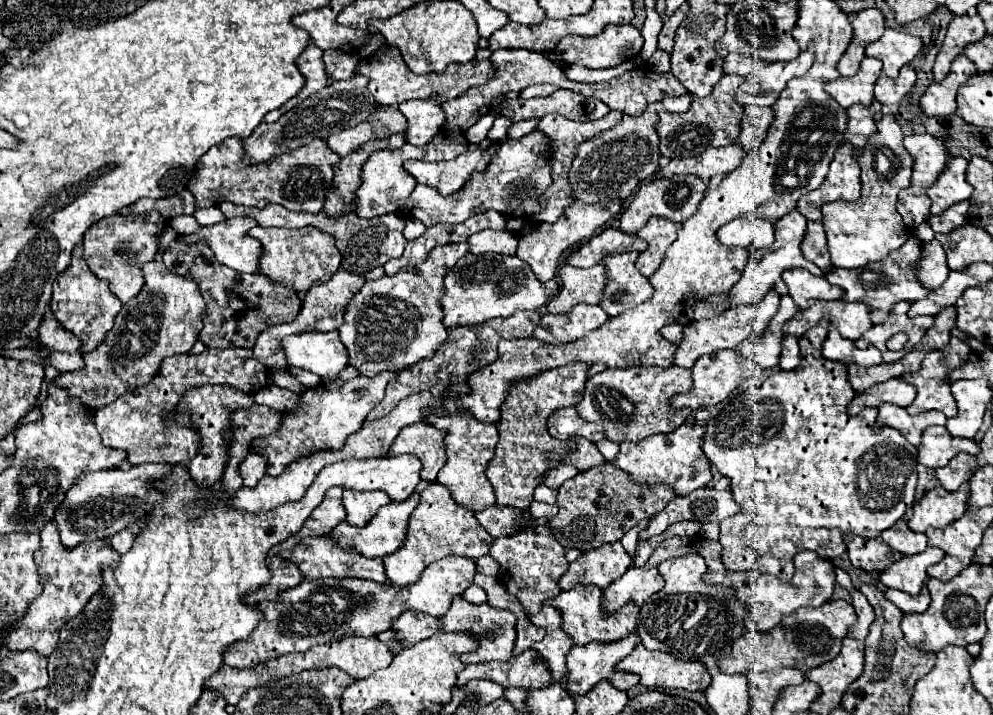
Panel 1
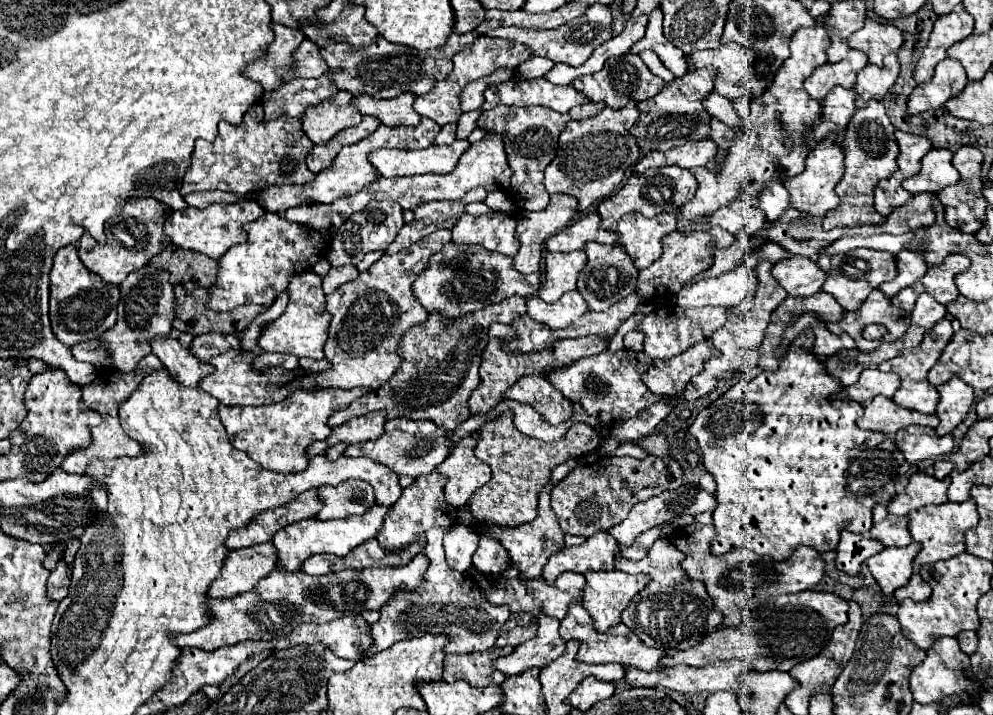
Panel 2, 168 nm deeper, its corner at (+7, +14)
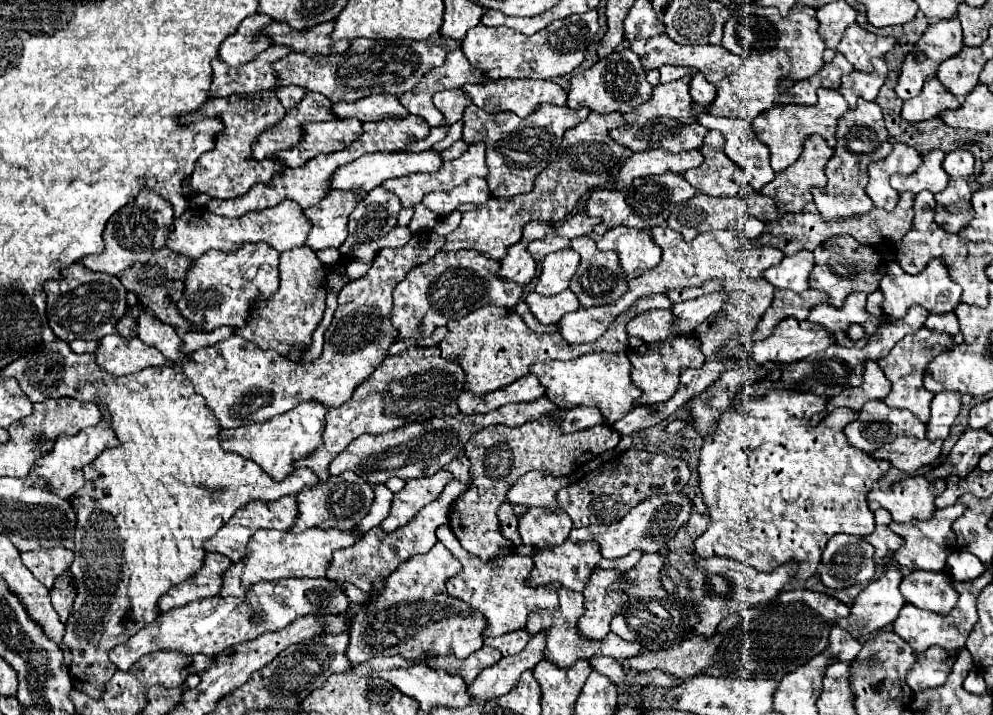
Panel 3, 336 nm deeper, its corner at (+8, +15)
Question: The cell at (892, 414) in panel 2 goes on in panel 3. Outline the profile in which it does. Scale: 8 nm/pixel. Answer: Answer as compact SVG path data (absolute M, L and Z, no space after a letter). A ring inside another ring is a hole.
M868 401L858 411L856 421L846 427L848 445L866 453L894 441L898 435L922 439L926 425L908 411L890 409L884 401Z

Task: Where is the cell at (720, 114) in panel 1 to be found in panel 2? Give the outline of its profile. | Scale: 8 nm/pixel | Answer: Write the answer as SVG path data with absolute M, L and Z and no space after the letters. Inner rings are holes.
M695 70L685 74L683 78L675 78L673 82L667 82L659 94L653 98L639 102L637 108L641 112L639 122L635 124L635 134L639 138L641 148L649 150L669 150L675 146L681 146L687 140L703 140L711 132L709 114L703 106L703 100L713 92L713 80L717 72L715 70Z

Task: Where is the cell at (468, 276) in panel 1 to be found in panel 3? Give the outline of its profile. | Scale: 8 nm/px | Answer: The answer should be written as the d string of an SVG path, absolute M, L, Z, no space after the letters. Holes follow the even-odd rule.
M450 251L436 253L434 259L414 267L404 281L394 287L394 305L390 311L390 321L398 331L398 339L430 337L436 327L446 325L452 319L466 317L474 309L484 305L508 307L512 309L522 299L522 287L498 279L498 261L482 257L482 253L470 251Z

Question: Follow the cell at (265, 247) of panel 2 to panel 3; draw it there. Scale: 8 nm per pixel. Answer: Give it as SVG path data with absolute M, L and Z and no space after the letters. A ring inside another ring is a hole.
M254 243L244 245L238 251L232 253L220 253L210 251L196 259L196 263L190 267L186 281L184 281L184 295L178 301L180 315L192 325L192 331L214 331L216 327L242 327L248 319L248 313L252 309L252 303L256 301L258 293L270 297L278 289L278 257L280 253L272 249L266 243Z

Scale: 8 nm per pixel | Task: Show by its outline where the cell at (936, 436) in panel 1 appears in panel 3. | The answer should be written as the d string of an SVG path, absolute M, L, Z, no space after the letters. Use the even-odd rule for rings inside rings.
M896 437L896 441L882 445L882 449L874 451L874 459L890 461L904 473L914 473L922 465L930 465L938 459L942 449L942 441L916 439L916 437Z

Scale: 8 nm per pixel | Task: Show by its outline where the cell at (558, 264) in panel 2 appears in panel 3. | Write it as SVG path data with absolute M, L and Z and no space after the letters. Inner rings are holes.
M562 249L556 253L548 253L542 261L542 271L536 283L536 293L540 295L556 295L570 285L572 273L576 273L578 267L578 253L572 249Z

